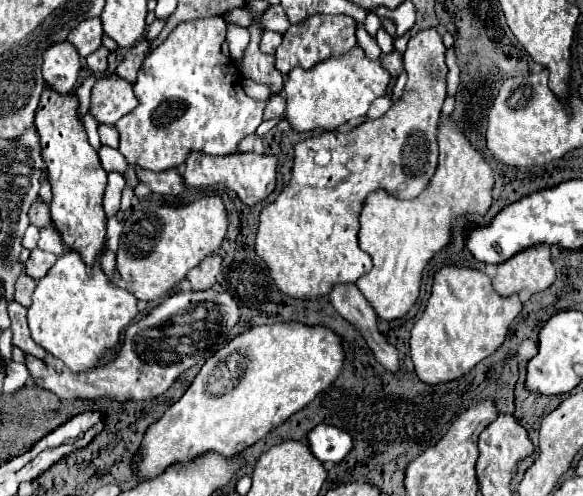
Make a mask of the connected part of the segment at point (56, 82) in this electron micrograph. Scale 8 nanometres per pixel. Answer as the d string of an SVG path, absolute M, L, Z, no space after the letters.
M56 43L44 51L42 75L50 87L58 93L70 93L78 81L78 73L82 69L82 61L76 53L74 45Z

